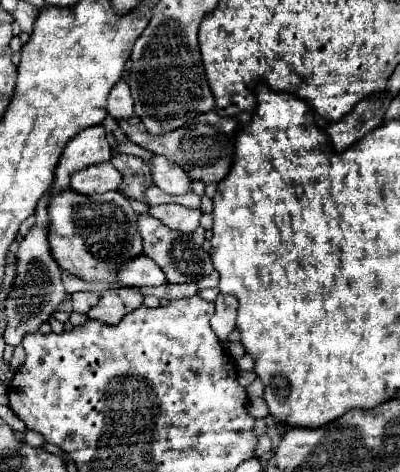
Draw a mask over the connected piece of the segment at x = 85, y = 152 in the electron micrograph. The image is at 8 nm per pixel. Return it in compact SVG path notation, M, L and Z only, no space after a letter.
M95 124L87 130L81 130L75 138L71 138L71 142L67 142L57 164L55 182L51 190L69 188L69 176L75 170L105 160L111 160L111 146L107 142L107 130L103 128L103 124Z

